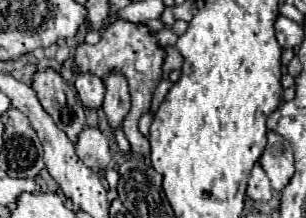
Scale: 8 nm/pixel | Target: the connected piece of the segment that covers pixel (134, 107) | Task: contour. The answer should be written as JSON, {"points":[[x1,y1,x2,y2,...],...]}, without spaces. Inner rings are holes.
{"points":[[115,19,109,25,101,27,101,39,97,45,79,45,75,49,75,55,71,57,71,71,75,75,79,73,93,73,101,79,105,79,113,71,121,71,127,77,129,93,131,93,131,111,127,113,123,121,125,137,131,143,133,153,141,153,145,159,149,157,149,137,141,135,139,131,139,117,149,111,151,107,151,95,161,81,163,73,163,61,167,51,157,43,153,31,143,23,131,23,125,19]]}

